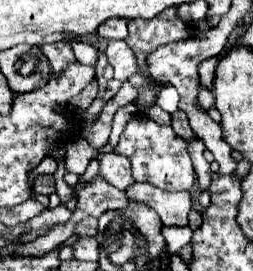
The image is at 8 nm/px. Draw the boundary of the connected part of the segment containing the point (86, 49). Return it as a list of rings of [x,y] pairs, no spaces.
[[[73,40],[71,46],[73,46],[73,52],[75,52],[77,62],[81,62],[81,64],[85,64],[85,66],[93,66],[93,68],[97,66],[97,56],[99,56],[99,52],[97,52],[91,44]]]

